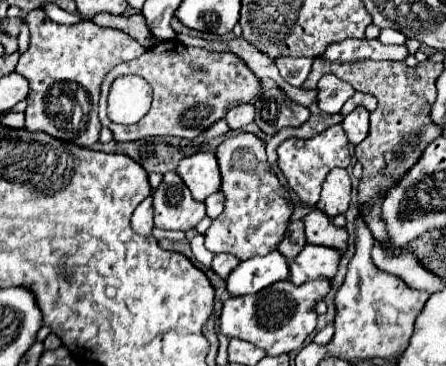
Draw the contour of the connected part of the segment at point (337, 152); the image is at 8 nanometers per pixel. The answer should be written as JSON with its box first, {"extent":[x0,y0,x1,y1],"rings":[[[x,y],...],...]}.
{"extent":[278,126,350,206],"rings":[[[332,126],[324,132],[320,132],[314,138],[302,140],[302,138],[288,138],[278,146],[278,168],[288,180],[290,188],[300,196],[300,200],[306,206],[314,206],[320,198],[320,188],[326,178],[326,174],[332,168],[348,168],[350,166],[350,142],[346,140],[346,134],[342,126]]]}

